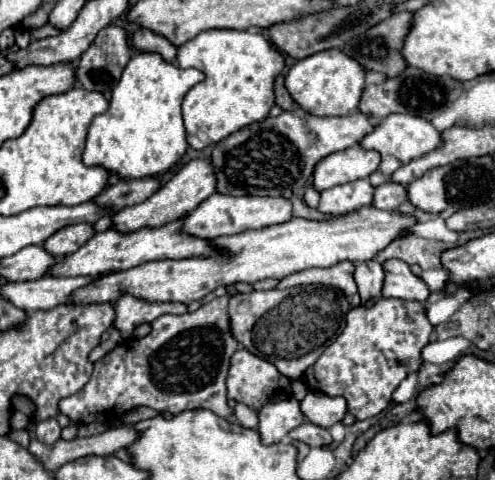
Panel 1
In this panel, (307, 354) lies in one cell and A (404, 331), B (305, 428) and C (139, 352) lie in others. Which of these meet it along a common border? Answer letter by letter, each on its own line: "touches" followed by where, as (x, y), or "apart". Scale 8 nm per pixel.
A: touches (335, 338)
B: apart
C: touches (229, 323)

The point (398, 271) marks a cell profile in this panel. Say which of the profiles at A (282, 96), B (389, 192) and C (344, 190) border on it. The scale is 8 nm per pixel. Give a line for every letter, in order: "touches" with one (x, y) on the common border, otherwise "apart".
A: apart
B: apart
C: apart

